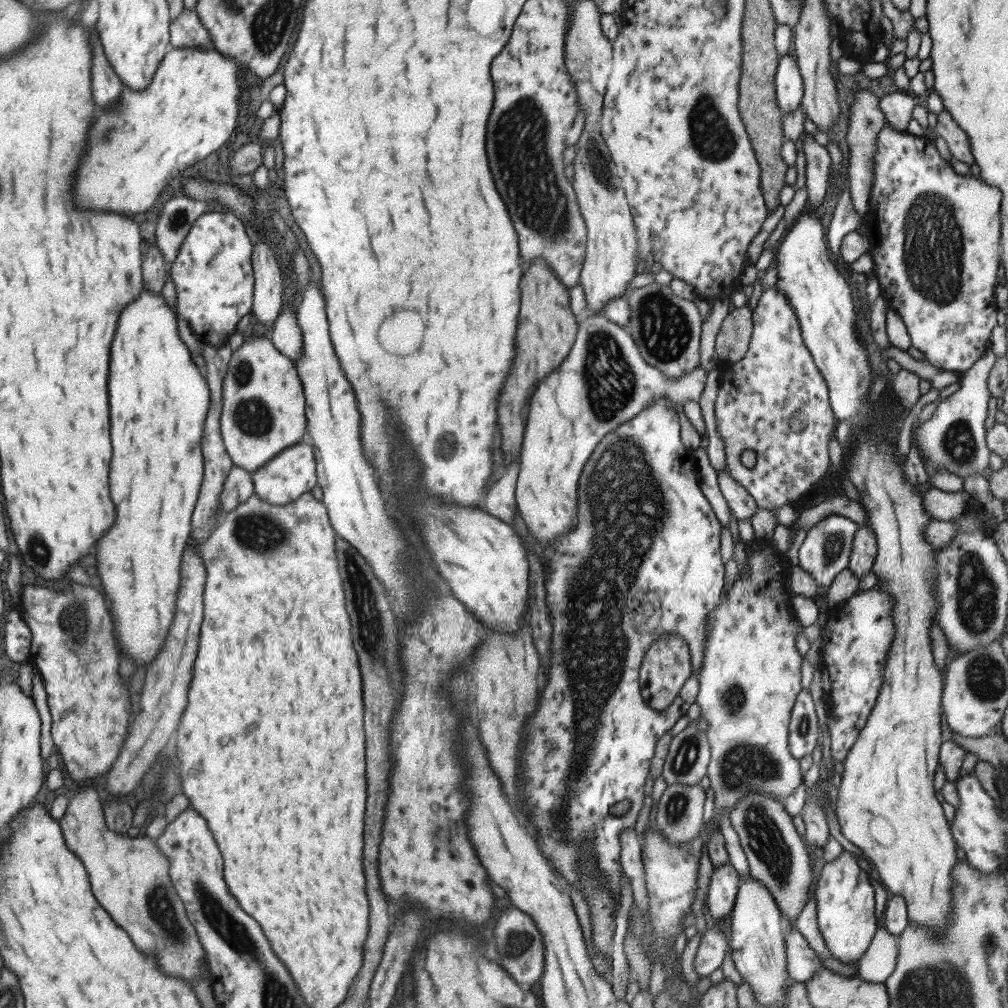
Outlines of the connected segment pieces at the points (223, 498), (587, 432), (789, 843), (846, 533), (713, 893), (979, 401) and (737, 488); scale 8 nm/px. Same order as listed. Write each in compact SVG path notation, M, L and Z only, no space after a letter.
M233 465L223 481L222 491L218 496L220 514L228 513L232 508L246 501L253 493L251 473Z
M587 314L578 319L576 335L567 356L538 382L530 394L523 442L518 456L515 506L527 530L541 542L543 549L574 527L578 478L583 465L601 438L660 398L666 398L677 410L686 402L698 402L705 381L706 370L700 366L677 378L666 377L658 368L653 368L642 359L627 329L611 322L603 314Z
M749 791L730 810L728 818L746 856L750 876L769 891L784 923L795 927L795 920L804 907L807 890L811 886L811 867L805 849L806 843L797 835L791 824L791 817L783 811L783 806L776 798L759 791Z
M830 514L816 522L807 531L797 550L798 565L808 572L818 587L828 587L839 572L847 567L857 523L842 515Z
M729 862L713 868L704 903L711 918L721 920L727 917L737 894L738 878Z
M988 348L961 374L961 386L945 399L937 401L937 407L927 421L918 423L913 432L913 446L933 470L943 468L962 479L973 474L986 475L989 450L985 444L985 418L987 418L988 373L995 362L995 355Z
M727 469L719 471L716 479L720 493L733 516L740 524L749 522L751 515L757 508L752 496L739 483L736 483Z

